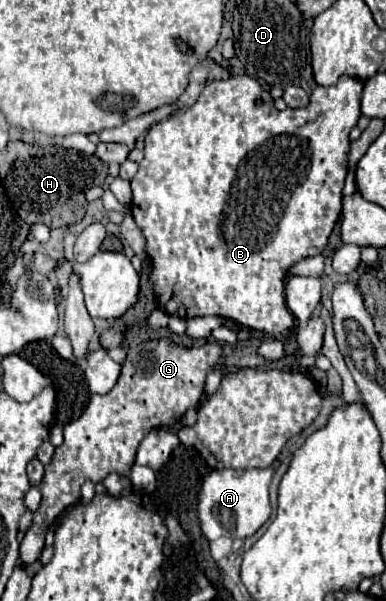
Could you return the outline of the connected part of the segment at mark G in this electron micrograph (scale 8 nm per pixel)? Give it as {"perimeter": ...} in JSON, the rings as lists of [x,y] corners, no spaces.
{"perimeter":[[[170,338],[142,342],[130,350],[122,364],[118,384],[104,396],[92,396],[84,414],[64,426],[64,444],[56,448],[52,460],[44,466],[44,478],[40,482],[42,504],[34,512],[34,522],[20,542],[20,562],[26,562],[26,570],[32,570],[40,560],[46,532],[62,512],[80,502],[80,488],[86,480],[102,482],[110,472],[128,476],[142,438],[152,428],[178,424],[186,410],[200,404],[206,374],[220,356],[222,348],[216,342],[180,348]]]}

